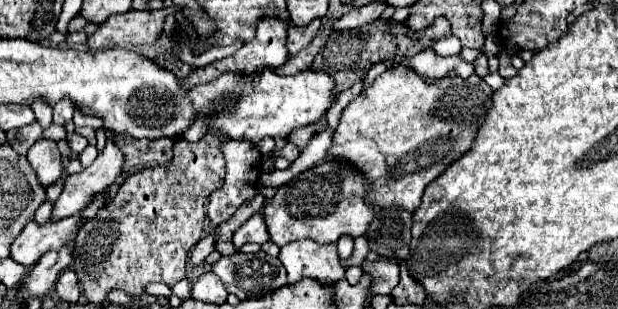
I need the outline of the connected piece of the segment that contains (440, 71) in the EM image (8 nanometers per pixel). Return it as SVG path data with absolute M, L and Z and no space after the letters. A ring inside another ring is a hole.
M431 49L421 51L421 53L413 55L411 59L397 57L397 63L409 63L409 67L413 67L415 71L419 71L423 75L429 75L429 77L435 77L435 79L445 77L449 71L459 73L459 77L463 77L463 79L469 79L473 75L473 63L467 63L457 55L439 57Z

